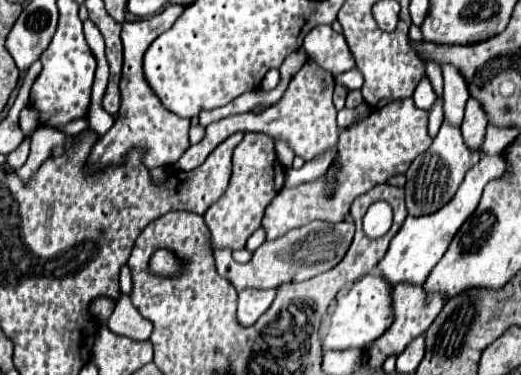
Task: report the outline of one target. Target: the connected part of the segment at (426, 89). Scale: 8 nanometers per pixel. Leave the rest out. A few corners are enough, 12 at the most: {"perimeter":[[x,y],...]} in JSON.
{"perimeter":[[428,74],[420,80],[414,98],[418,108],[430,110],[436,104]]}

